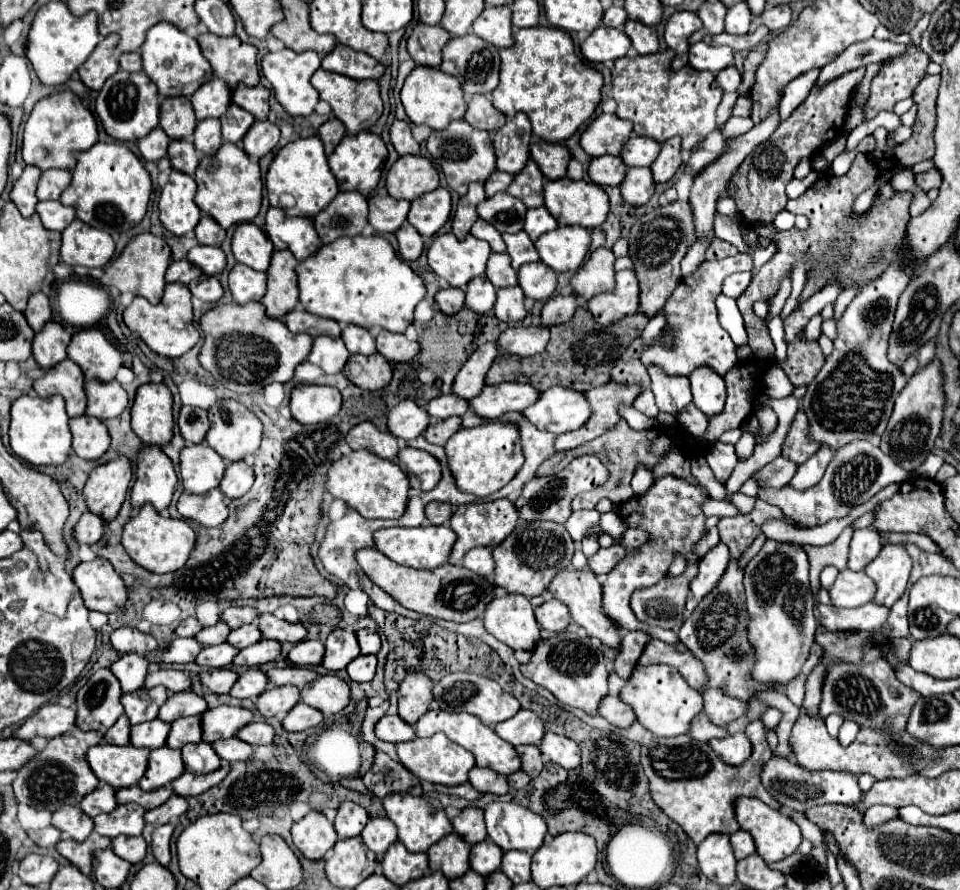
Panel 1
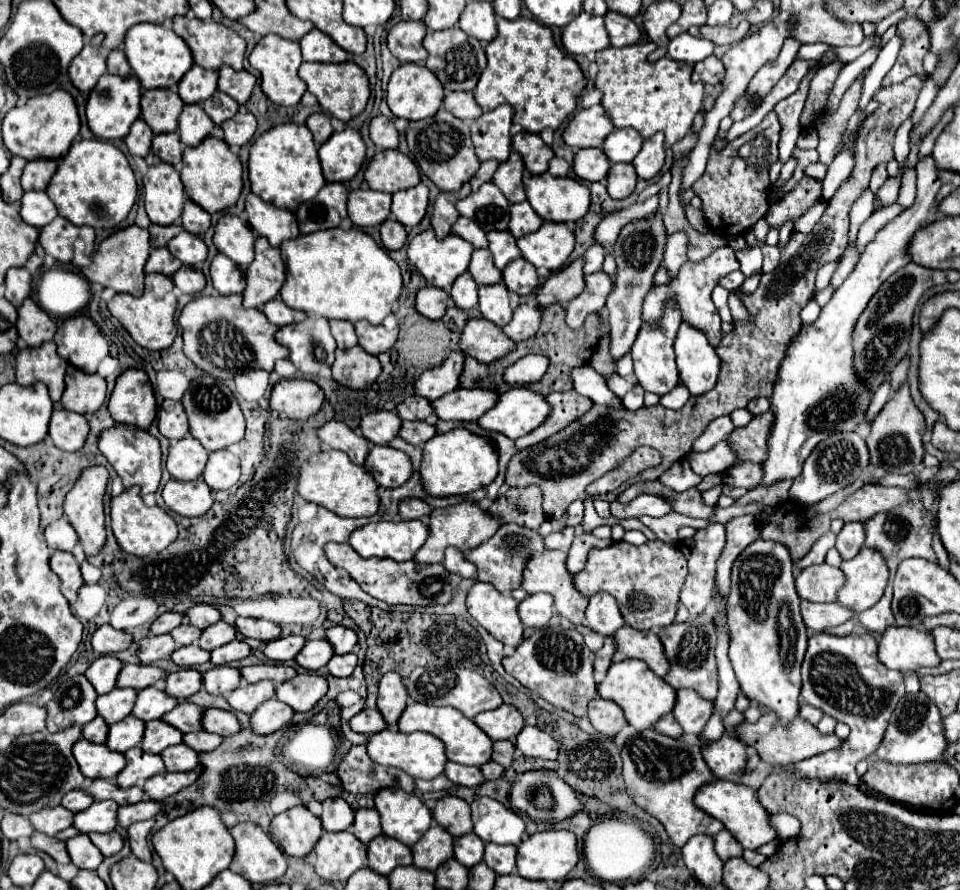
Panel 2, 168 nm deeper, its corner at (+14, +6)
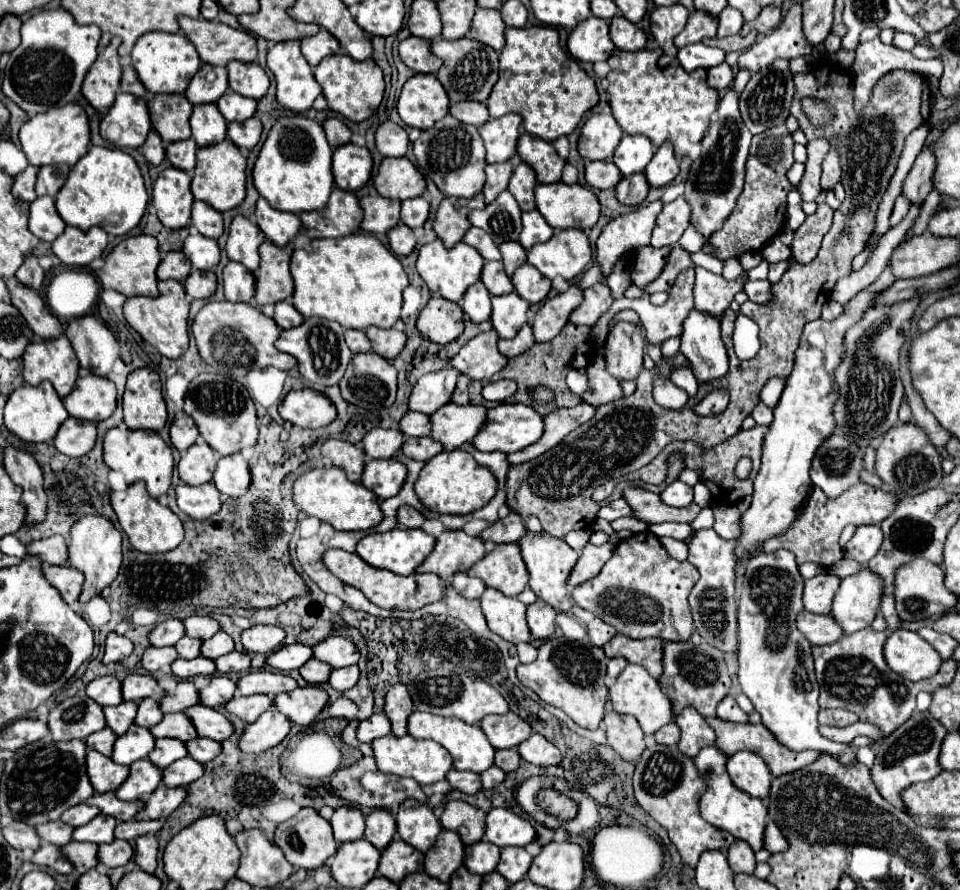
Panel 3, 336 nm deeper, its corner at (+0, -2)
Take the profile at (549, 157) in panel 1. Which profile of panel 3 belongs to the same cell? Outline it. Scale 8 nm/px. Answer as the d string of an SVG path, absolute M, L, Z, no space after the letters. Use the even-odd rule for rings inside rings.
M525 133L519 137L517 155L521 157L521 161L533 167L539 183L561 181L561 169L565 161L557 155L555 147L549 141Z

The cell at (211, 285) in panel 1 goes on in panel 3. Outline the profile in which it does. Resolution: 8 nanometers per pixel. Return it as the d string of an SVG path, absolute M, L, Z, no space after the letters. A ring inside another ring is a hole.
M191 271L183 287L191 299L209 299L217 289L217 279L213 271Z

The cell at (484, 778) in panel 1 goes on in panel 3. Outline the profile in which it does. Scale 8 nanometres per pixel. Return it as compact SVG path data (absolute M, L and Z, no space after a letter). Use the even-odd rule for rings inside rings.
M451 769L447 773L447 781L451 783L453 789L459 789L463 793L469 793L469 795L475 795L483 789L481 785L481 775L477 773L471 773L471 771L457 771L457 769Z

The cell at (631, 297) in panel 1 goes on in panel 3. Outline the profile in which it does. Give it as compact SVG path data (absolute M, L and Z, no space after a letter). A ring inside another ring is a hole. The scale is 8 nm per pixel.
M597 283L589 289L585 289L585 301L583 305L579 305L579 309L575 309L569 317L571 323L575 325L589 325L593 327L597 323L597 319L609 311L611 303L613 303L613 293L605 283Z

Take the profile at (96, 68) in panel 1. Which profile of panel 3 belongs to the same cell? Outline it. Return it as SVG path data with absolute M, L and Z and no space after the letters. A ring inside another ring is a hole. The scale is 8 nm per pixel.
M111 39L107 49L97 57L83 81L83 95L95 109L109 109L115 101L119 79L121 79L121 65L119 65L119 47L121 39Z

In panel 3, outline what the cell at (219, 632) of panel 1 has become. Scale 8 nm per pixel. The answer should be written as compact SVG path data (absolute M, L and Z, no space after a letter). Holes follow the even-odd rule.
M185 635L183 639L179 639L179 643L175 643L175 649L179 651L179 657L195 659L201 655L201 645L203 645L201 639L193 639L193 637Z

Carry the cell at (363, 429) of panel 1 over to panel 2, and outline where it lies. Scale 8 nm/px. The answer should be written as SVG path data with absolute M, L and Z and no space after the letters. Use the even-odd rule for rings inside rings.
M329 421L317 431L317 437L321 439L323 445L345 451L353 463L359 463L359 465L365 463L365 457L369 453L369 441L363 435L357 435L345 423Z

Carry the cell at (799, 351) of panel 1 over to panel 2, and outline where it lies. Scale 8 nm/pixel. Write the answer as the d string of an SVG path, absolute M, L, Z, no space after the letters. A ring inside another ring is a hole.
M909 77L905 79L903 83L897 83L897 85L889 85L889 87L881 87L873 99L879 103L879 107L867 115L861 123L861 129L859 129L859 137L857 141L853 143L851 151L853 151L853 157L855 157L855 167L851 171L851 175L839 185L839 189L835 191L835 195L831 197L831 201L827 201L827 209L825 213L821 215L821 219L817 221L817 225L813 227L811 233L793 233L787 241L787 245L781 249L781 261L777 265L777 269L773 273L765 273L761 277L761 283L757 287L755 293L751 295L745 295L741 289L735 291L735 295L741 299L741 303L745 305L745 309L749 311L751 319L749 321L741 321L741 323L733 323L733 331L731 333L723 333L721 337L721 343L717 345L717 355L721 357L721 371L719 371L719 379L717 379L717 385L707 391L705 395L693 395L689 397L689 401L685 403L683 409L665 409L661 405L655 405L655 407L641 407L637 411L629 411L625 407L621 409L613 409L613 407L607 407L603 409L603 405L593 405L581 419L575 419L573 423L569 423L569 427L563 427L559 433L555 433L553 437L549 437L547 441L541 441L529 449L523 449L523 451L517 451L513 455L513 459L509 461L509 467L507 467L507 475L505 475L505 485L509 487L529 487L529 485L537 485L541 487L541 493L543 493L543 513L547 519L559 519L571 501L575 499L583 499L585 495L585 487L599 479L601 475L609 473L611 469L619 467L637 447L653 447L657 451L661 451L663 455L663 463L659 465L661 473L671 467L675 461L683 459L689 451L691 451L691 445L693 441L707 429L707 425L721 417L721 415L731 415L735 409L739 407L747 407L747 403L757 397L757 395L765 395L769 397L773 393L773 381L777 377L777 369L779 369L779 363L783 361L785 357L785 349L787 349L787 343L797 335L797 331L801 329L801 317L799 317L799 311L811 301L813 297L813 291L815 291L815 273L819 267L823 267L825 263L829 261L837 261L849 239L847 239L847 233L849 233L849 211L851 211L851 205L861 197L861 193L869 187L869 179L871 179L871 171L879 165L879 163L889 163L893 159L893 137L895 137L895 131L897 127L911 115L913 107L915 107L915 101L917 101L917 95L923 87L923 77Z

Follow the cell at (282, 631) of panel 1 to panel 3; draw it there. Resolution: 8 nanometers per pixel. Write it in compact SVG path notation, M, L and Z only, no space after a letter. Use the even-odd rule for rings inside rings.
M255 625L243 631L241 641L249 653L273 653L285 641L285 631L277 625Z

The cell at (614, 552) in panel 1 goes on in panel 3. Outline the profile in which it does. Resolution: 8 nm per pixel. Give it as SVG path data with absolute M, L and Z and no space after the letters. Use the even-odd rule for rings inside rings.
M587 543L585 549L581 551L581 557L579 557L577 565L575 565L573 571L571 571L569 585L571 585L571 587L581 585L583 581L589 581L591 577L599 575L601 567L609 561L609 557L613 555L613 551L615 551L615 545L613 545L613 543L605 543L605 545L601 545L601 547Z

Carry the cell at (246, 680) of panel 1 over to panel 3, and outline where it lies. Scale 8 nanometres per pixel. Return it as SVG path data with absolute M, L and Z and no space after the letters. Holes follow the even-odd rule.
M215 675L215 677L211 677L211 683L199 691L199 697L201 697L203 705L219 707L219 705L225 705L227 701L231 701L235 693L237 693L235 679L231 679L227 675Z

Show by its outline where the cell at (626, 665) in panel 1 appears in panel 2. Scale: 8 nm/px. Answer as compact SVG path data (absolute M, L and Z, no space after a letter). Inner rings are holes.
M607 637L603 647L599 651L595 651L595 671L597 673L605 673L609 669L613 653L615 653L615 641L613 641L613 637Z

